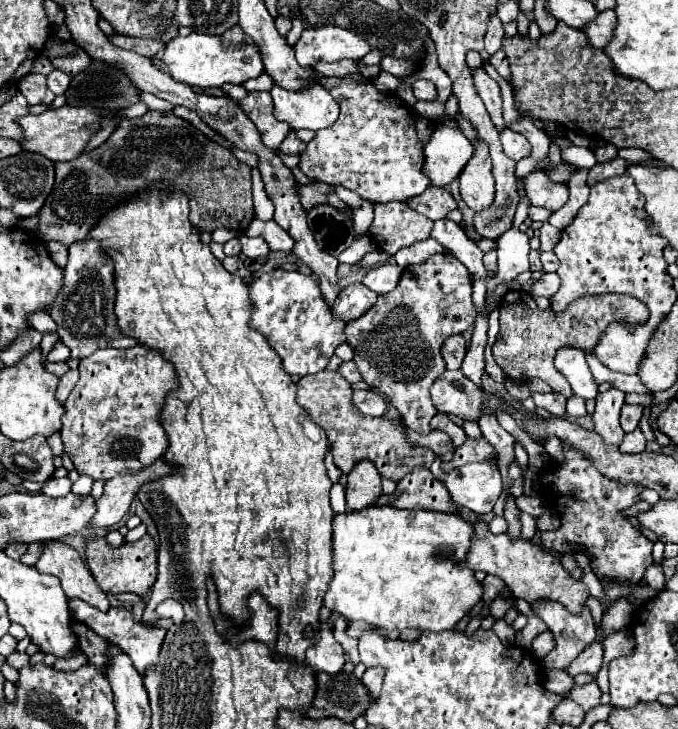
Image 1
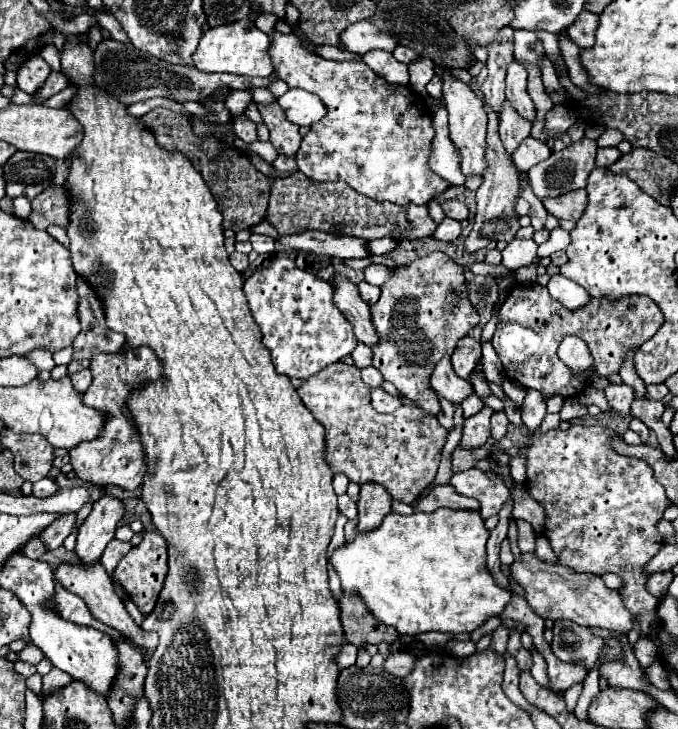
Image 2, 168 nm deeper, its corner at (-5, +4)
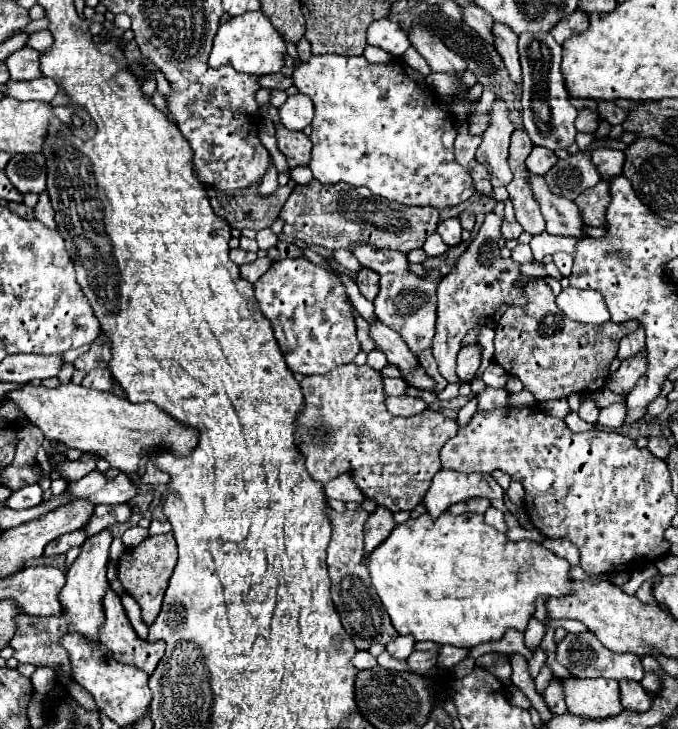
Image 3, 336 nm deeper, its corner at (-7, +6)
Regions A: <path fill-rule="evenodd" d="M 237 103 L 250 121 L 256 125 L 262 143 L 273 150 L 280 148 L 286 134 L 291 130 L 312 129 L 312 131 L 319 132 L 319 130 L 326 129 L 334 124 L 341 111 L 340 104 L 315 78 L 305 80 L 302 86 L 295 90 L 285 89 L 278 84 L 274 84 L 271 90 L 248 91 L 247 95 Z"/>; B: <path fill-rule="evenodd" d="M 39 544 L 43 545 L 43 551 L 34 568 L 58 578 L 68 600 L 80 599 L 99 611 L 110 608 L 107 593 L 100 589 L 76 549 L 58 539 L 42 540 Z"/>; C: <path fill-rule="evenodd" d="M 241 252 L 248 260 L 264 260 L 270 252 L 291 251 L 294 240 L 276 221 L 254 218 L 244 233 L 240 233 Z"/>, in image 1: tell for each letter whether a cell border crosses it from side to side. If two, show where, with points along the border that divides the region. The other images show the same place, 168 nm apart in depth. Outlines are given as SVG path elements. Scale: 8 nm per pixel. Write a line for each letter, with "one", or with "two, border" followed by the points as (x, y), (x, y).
A: two, border (270, 90), (273, 114), (291, 129)
B: one
C: two, border (244, 233), (248, 236), (260, 237), (271, 250)

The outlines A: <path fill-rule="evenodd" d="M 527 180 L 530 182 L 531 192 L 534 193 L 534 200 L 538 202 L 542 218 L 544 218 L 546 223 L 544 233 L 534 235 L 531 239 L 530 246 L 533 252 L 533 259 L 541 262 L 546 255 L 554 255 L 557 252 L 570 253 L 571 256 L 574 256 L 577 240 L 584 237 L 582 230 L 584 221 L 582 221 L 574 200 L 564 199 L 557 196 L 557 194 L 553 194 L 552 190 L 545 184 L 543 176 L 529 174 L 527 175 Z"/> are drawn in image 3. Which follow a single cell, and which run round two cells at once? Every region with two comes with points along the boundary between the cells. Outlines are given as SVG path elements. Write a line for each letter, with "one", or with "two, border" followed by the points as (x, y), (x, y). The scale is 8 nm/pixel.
A: two, border (545, 230), (557, 235), (571, 235), (576, 240)

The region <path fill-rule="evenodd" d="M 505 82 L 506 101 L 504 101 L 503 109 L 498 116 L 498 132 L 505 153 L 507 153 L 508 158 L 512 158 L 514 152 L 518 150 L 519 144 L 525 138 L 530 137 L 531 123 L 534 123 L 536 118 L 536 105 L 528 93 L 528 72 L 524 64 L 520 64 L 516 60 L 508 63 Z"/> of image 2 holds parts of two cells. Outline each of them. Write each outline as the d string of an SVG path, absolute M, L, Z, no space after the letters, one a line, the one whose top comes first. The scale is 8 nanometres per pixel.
M516 60L508 63L505 82L505 94L508 103L511 103L515 111L519 112L519 115L534 123L536 105L528 93L528 72L524 64L520 64Z
M508 100L504 101L498 120L500 143L502 143L508 158L512 158L514 152L518 150L519 144L525 138L530 137L531 122L519 115L511 103L508 103Z

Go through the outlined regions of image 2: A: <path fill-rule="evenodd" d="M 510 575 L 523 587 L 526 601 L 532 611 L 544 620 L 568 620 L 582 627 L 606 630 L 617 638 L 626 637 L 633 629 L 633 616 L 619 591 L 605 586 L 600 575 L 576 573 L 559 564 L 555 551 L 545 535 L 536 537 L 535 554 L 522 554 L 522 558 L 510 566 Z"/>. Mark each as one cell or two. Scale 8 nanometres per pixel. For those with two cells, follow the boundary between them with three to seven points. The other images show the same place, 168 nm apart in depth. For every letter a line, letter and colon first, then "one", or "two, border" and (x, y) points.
A: two, border (533, 554), (543, 561), (558, 564)

